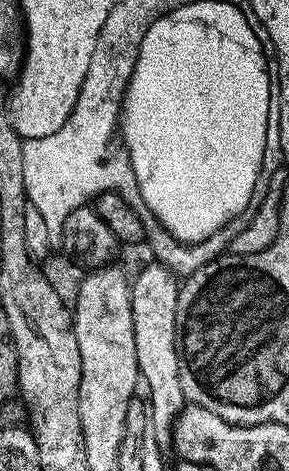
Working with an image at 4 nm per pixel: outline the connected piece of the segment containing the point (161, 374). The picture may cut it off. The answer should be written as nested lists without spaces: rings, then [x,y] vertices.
[[[150,263],[133,276],[131,309],[137,346],[137,366],[145,388],[147,384],[146,403],[149,405],[149,422],[157,437],[157,446],[167,450],[172,447],[171,430],[175,427],[175,419],[185,407],[179,373],[179,331],[177,330],[177,302],[181,284],[172,269],[162,263]]]

